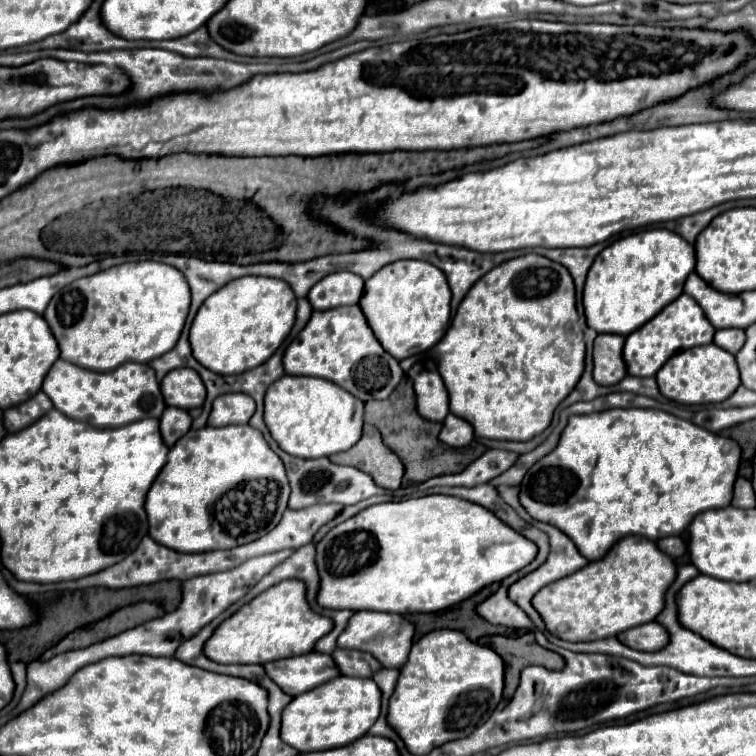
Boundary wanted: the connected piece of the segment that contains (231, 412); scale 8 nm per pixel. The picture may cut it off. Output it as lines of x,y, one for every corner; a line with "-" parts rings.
221,394
213,402
209,414
209,426
229,426
229,424
247,424
255,412
253,398
247,394

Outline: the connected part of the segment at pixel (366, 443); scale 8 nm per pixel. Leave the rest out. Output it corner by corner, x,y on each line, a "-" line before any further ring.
371,424
363,426
363,436
353,448
349,448
347,452
333,454
329,460
333,460
333,464
361,468
363,472
371,474
377,486
385,490
397,490
403,478
401,460
383,444
381,434

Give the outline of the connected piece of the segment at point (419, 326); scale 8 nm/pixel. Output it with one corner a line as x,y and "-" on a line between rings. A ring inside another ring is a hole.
397,260
365,282
359,306
379,344
397,360
427,352
449,328
451,292
445,274
425,260

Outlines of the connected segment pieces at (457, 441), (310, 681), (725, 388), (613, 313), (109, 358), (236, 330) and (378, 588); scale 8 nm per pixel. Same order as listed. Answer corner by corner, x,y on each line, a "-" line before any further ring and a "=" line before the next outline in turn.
449,414
443,420
443,428
439,432
439,440
445,442
451,448
463,448
469,446
473,440
473,426
453,414
=
319,652
275,660
263,664
263,668
265,672
269,672
269,678
289,696
299,696
331,680
333,676
339,676
333,658
329,654
=
715,344
695,346
695,348
683,350
677,356
669,358
665,366
657,372
657,382
659,382
659,390
663,396
679,404
687,404
687,406
723,402
741,384
735,356
725,352
723,348
717,348
=
653,228
623,236
599,252
589,268
583,308
587,326
595,332
613,332
627,336
641,324
657,316
665,304
683,292
683,284
695,268
695,250
679,234
665,228
=
125,262
79,278
55,292
43,318
49,324
61,358
87,370
109,372
125,362
151,362
169,352
185,326
191,304
183,274
161,262
=
243,276
219,288
199,308
189,342
197,362
217,374
241,374
261,366
287,338
295,322
297,300
283,280
=
423,496
401,502
373,504
331,528
315,544
315,566
321,576
317,604
331,610
379,610
395,614
436,613
473,596
487,584
501,582
527,566
537,546
497,520
479,504
453,496

